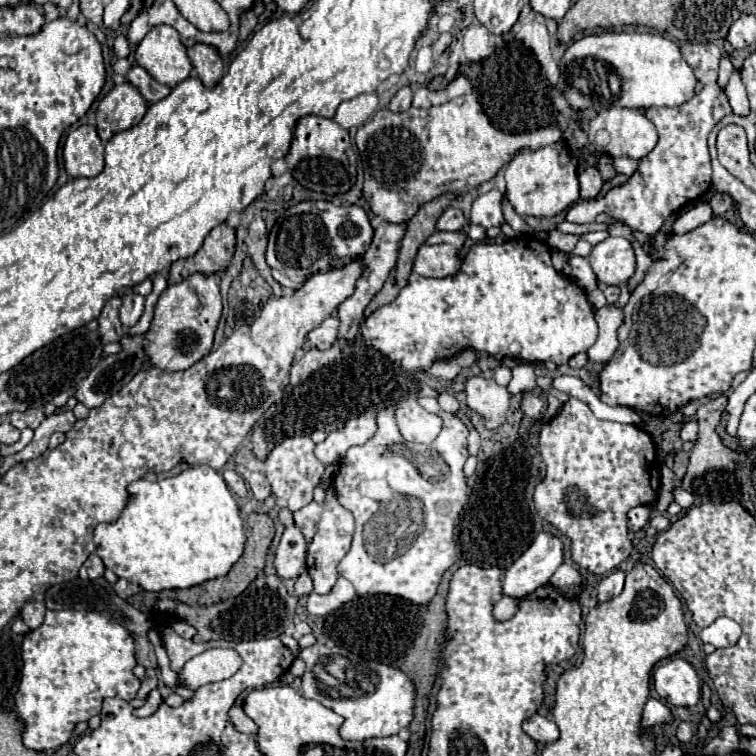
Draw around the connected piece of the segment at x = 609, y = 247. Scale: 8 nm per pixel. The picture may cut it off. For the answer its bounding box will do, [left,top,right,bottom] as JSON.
[588,236,636,284]

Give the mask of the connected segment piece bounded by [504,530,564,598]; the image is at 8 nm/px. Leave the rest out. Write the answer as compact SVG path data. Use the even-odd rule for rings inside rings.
M538 532L530 548L506 570L504 594L524 598L538 586L550 582L556 568L564 562L564 544L550 532Z

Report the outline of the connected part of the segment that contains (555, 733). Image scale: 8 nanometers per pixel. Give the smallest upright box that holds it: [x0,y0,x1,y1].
[522,714,560,744]

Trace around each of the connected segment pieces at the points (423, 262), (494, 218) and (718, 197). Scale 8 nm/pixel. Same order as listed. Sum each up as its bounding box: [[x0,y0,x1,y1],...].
[[414,232,464,278],[470,188,504,228],[710,194,732,216]]

